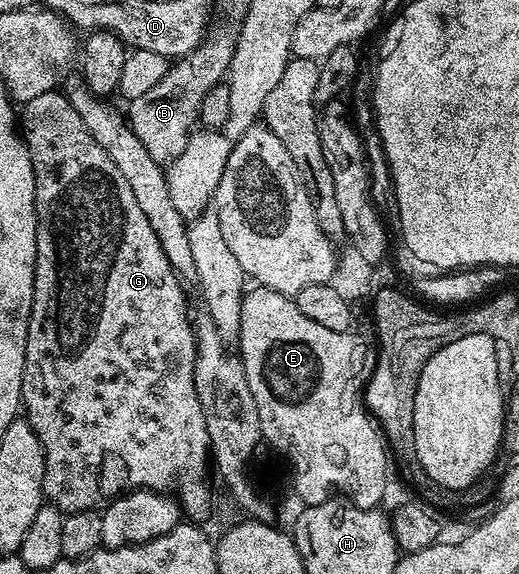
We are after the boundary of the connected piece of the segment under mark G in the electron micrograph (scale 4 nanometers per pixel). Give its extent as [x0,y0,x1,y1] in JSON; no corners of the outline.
[20,90,212,522]

